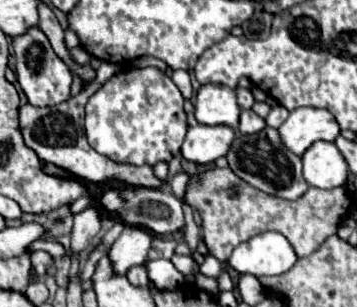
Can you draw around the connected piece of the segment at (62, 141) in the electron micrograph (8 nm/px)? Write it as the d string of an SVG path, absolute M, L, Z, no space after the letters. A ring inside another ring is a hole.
M103 61L97 69L97 79L93 81L91 87L87 87L81 95L71 97L69 101L61 103L61 105L53 105L53 107L33 107L33 105L23 105L19 107L19 127L23 133L23 141L29 149L33 149L37 153L37 157L43 163L53 163L61 169L65 169L67 173L71 173L75 179L81 179L85 183L107 183L107 181L121 181L127 185L139 185L139 187L149 187L149 189L161 189L167 183L159 177L155 177L153 167L151 165L131 165L131 163L117 163L105 155L99 155L85 137L83 131L83 121L85 121L85 105L89 101L89 97L99 91L113 75L121 73L123 67L121 65L113 65Z

